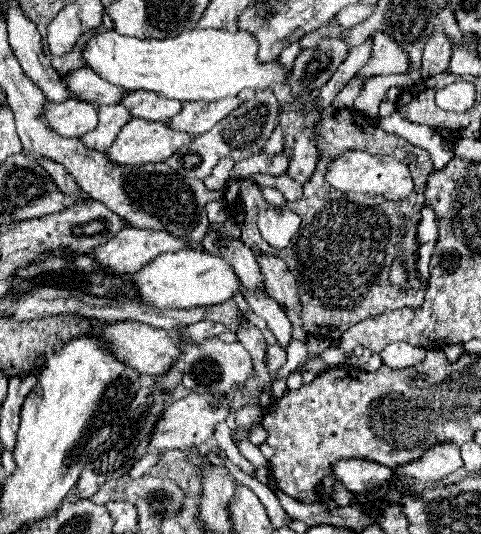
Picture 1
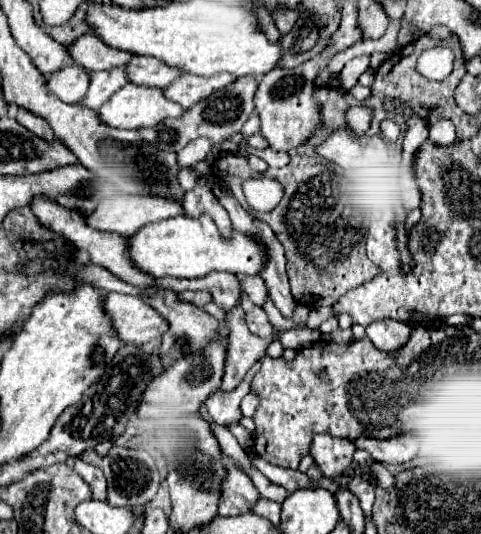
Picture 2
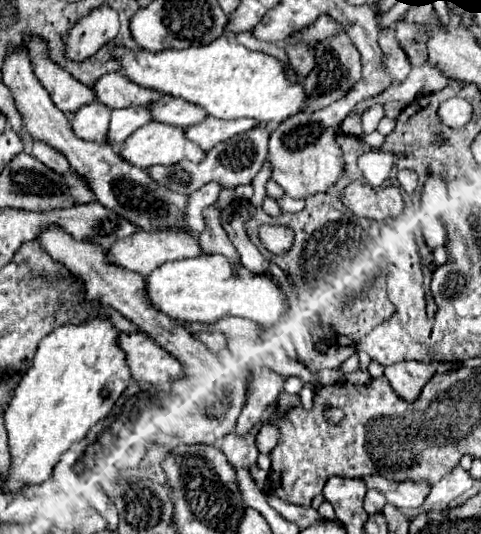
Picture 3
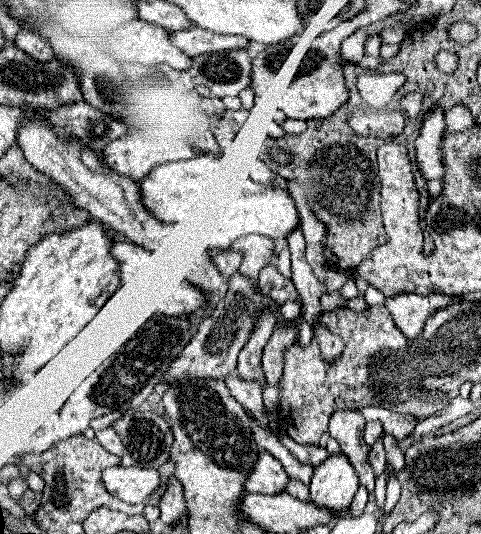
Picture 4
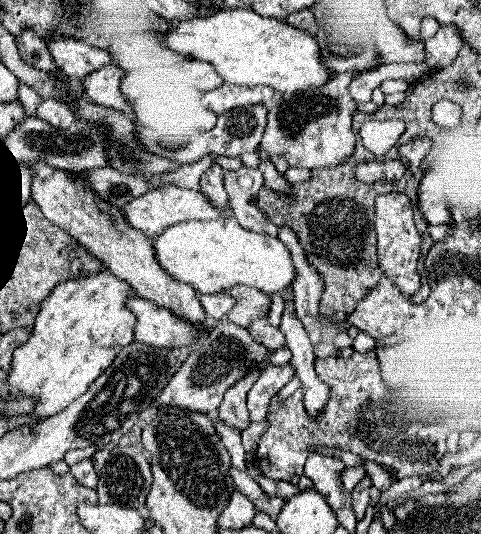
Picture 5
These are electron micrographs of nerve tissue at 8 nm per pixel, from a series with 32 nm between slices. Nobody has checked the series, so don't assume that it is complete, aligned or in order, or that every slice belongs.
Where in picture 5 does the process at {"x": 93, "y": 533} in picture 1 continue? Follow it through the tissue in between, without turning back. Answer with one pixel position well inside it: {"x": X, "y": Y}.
{"x": 44, "y": 504}

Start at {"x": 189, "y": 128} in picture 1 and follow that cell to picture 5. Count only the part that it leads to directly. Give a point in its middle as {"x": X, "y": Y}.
{"x": 227, "y": 97}

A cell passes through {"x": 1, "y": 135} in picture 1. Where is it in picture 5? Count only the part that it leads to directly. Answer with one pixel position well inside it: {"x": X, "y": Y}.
{"x": 1, "y": 118}

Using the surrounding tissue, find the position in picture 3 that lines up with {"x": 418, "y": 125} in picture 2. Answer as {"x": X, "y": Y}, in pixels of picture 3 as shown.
{"x": 434, "y": 176}

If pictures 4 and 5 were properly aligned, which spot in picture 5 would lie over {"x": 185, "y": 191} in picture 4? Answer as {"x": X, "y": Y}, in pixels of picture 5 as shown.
{"x": 195, "y": 254}

